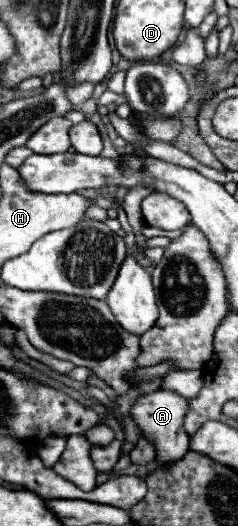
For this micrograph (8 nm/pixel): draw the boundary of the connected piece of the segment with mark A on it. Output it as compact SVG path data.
M159 390L159 392L153 392L153 394L145 394L131 408L131 414L133 414L135 422L139 424L139 428L155 444L157 458L159 458L161 464L169 464L173 460L179 460L189 448L189 434L183 428L183 420L185 420L187 410L189 410L189 402L181 394L169 392L169 390Z

